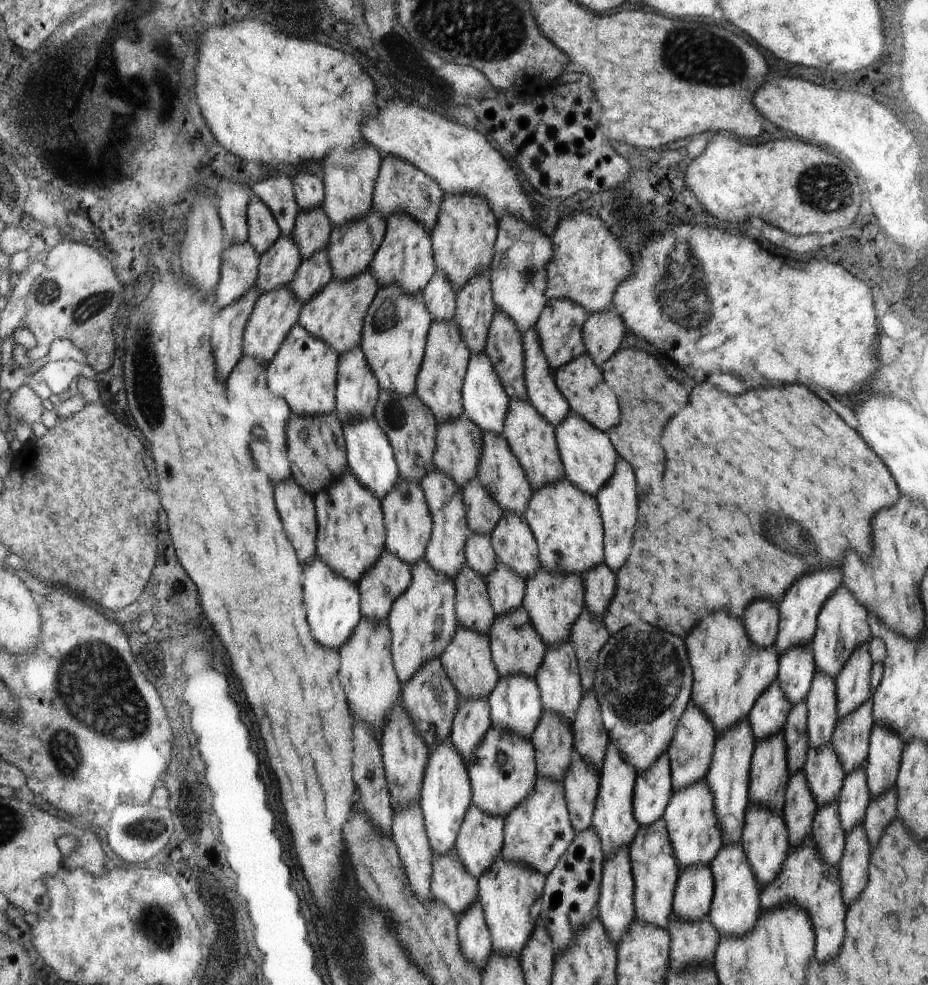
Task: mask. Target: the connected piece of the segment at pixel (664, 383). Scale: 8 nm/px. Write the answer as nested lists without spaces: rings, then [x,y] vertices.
[[[637,347],[616,351],[599,367],[606,383],[615,391],[622,410],[618,426],[606,433],[619,456],[636,468],[636,476],[640,476],[640,492],[648,496],[648,492],[656,492],[656,488],[664,484],[664,476],[668,476],[668,448],[664,448],[664,432],[668,432],[668,424],[680,416],[678,410],[690,402],[692,388],[684,388],[684,384],[680,384],[680,380],[676,380],[676,376],[672,376],[672,372],[668,372],[652,352]]]

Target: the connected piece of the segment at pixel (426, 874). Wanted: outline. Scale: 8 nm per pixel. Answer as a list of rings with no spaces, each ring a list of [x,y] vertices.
[[[419,802],[412,803],[410,807],[396,807],[394,810],[394,824],[392,824],[392,838],[398,846],[398,854],[401,864],[404,864],[407,882],[412,888],[412,892],[420,900],[433,900],[431,896],[431,876],[433,848],[430,846],[429,838],[424,824],[424,815]]]

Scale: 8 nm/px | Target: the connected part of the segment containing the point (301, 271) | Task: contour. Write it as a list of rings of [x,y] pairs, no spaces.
[[[321,248],[310,258],[301,260],[289,284],[297,299],[304,304],[324,290],[333,278],[330,256],[326,248]]]

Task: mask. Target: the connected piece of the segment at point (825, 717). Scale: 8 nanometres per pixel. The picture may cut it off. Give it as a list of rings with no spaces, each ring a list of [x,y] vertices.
[[[816,671],[804,701],[807,704],[809,748],[818,748],[834,738],[838,728],[838,685],[835,678]]]

